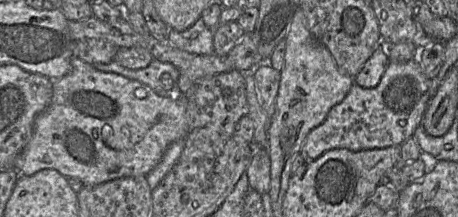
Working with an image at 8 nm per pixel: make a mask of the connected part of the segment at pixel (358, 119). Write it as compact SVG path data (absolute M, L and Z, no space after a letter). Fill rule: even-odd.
M417 58L405 63L389 62L376 87L352 85L346 97L330 109L323 123L310 131L299 154L308 162L332 149L358 152L401 146L422 123L431 100L431 80L422 73Z

